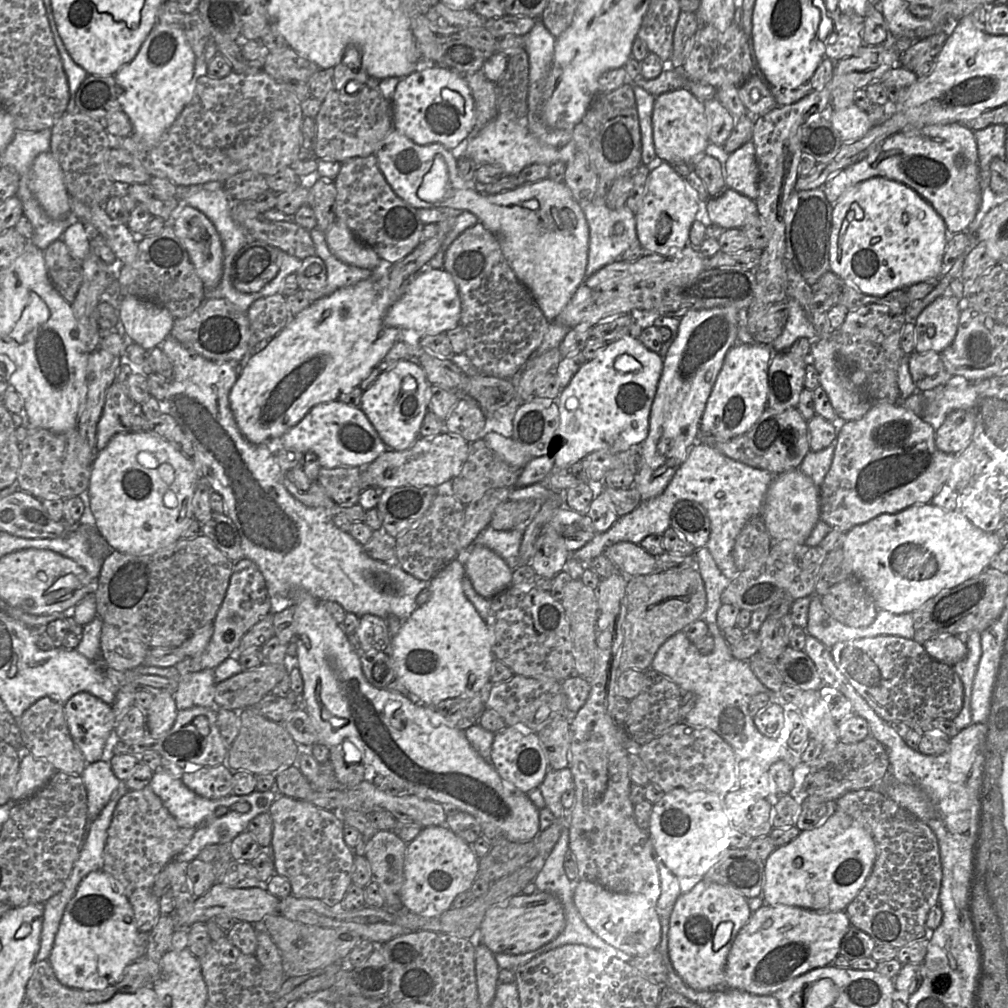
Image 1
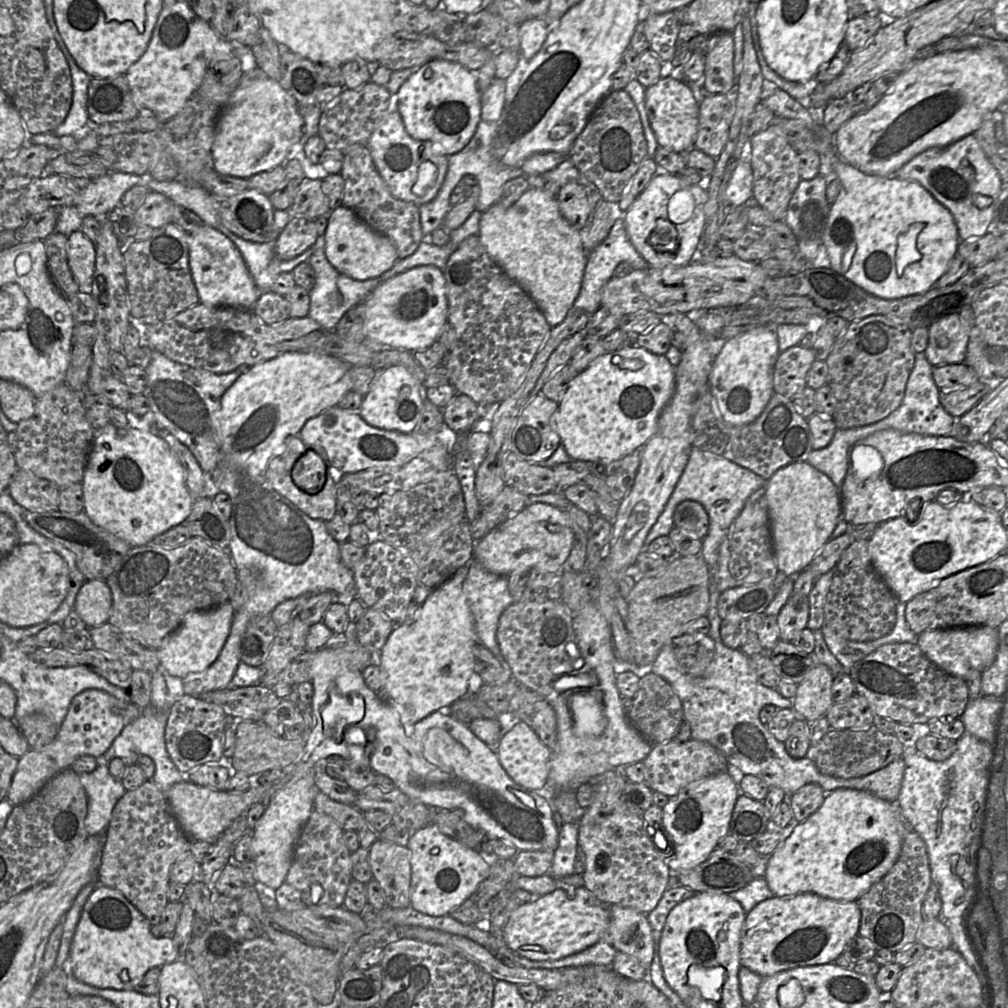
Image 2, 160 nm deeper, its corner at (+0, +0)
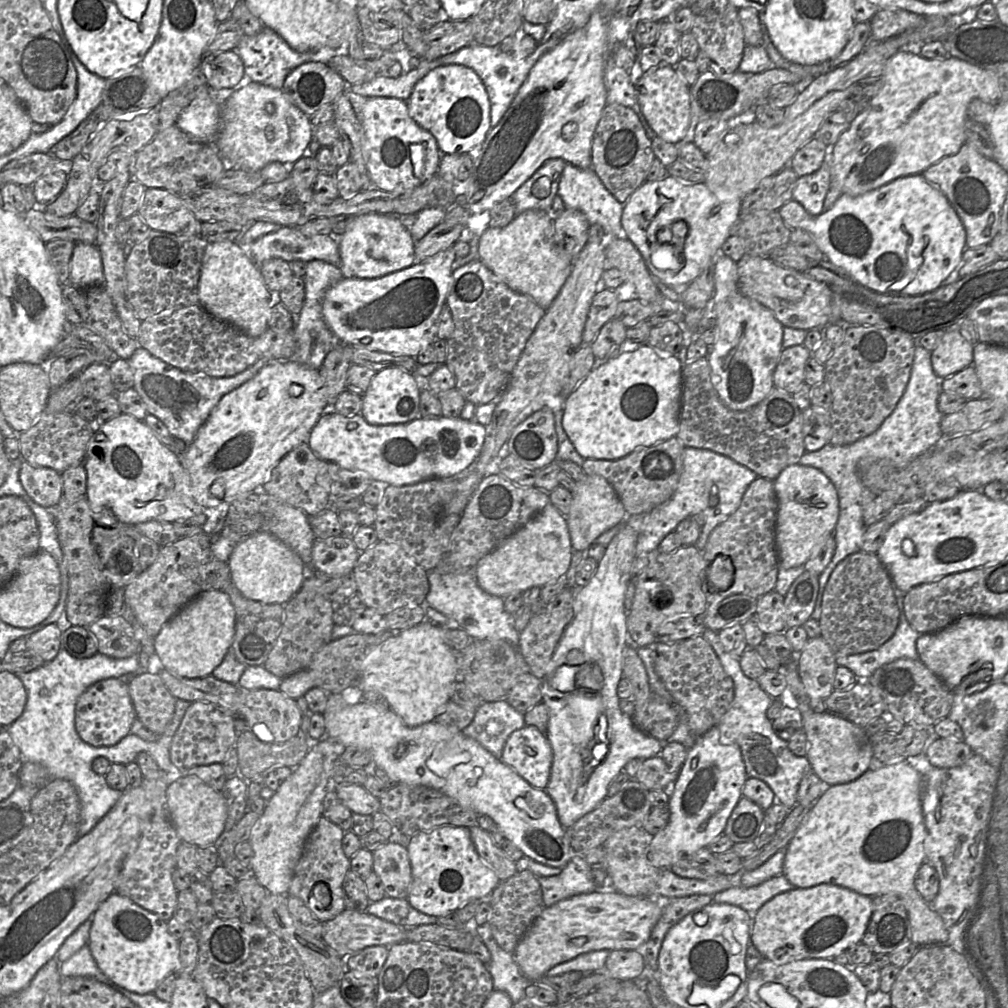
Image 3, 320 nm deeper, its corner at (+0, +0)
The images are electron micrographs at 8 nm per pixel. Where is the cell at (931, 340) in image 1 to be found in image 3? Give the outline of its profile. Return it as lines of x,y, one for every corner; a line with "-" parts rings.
957,328
946,329
931,352
935,374
943,379
973,364
974,345
961,335

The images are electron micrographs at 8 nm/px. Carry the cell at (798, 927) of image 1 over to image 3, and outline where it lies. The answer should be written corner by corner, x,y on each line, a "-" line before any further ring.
819,884
810,888
794,888
780,893
756,911
751,921
750,943
768,959
778,965
810,958
832,958
862,942
872,914
872,898
832,884

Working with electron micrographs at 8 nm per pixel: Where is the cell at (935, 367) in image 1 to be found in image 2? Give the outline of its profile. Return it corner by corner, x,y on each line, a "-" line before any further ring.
965,363
933,367
932,375
940,391
968,388
980,380
974,369

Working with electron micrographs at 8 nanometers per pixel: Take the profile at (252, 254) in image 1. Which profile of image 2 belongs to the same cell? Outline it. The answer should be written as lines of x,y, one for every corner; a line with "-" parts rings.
291,217
276,239
276,256
281,260
290,260
313,246
317,236
314,220

